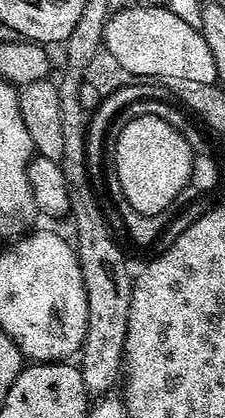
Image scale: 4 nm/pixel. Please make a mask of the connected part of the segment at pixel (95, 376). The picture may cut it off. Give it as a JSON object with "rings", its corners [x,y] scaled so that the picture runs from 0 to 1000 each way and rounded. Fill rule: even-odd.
{"rings":[[[293,416],[284,426],[298,431],[311,519],[333,541],[324,584],[391,708],[387,794],[351,840],[351,878],[369,895],[373,928],[409,955],[431,957],[471,950],[516,914],[524,921],[551,878],[591,670],[524,589],[533,581],[476,538],[404,433],[333,440],[333,416]]]}

